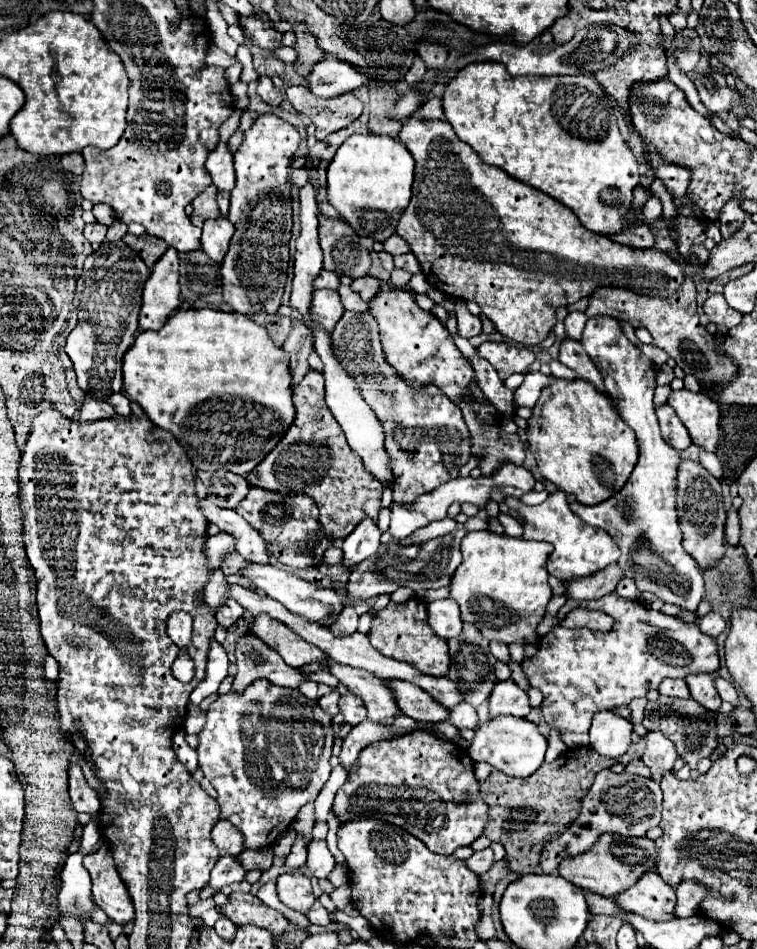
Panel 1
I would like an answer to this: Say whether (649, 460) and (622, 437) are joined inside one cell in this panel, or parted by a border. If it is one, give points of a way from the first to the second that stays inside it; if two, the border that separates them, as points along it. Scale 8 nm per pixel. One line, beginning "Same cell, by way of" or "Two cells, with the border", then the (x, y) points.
Two cells, with the border (572, 499), (584, 505), (597, 505), (613, 497), (630, 478), (639, 457), (639, 447), (634, 431), (622, 421), (614, 404), (606, 394)

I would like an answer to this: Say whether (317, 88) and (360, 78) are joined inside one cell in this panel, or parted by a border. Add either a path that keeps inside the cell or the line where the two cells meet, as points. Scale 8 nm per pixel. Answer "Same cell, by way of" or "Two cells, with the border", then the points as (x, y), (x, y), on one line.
Same cell, by way of (338, 86)

